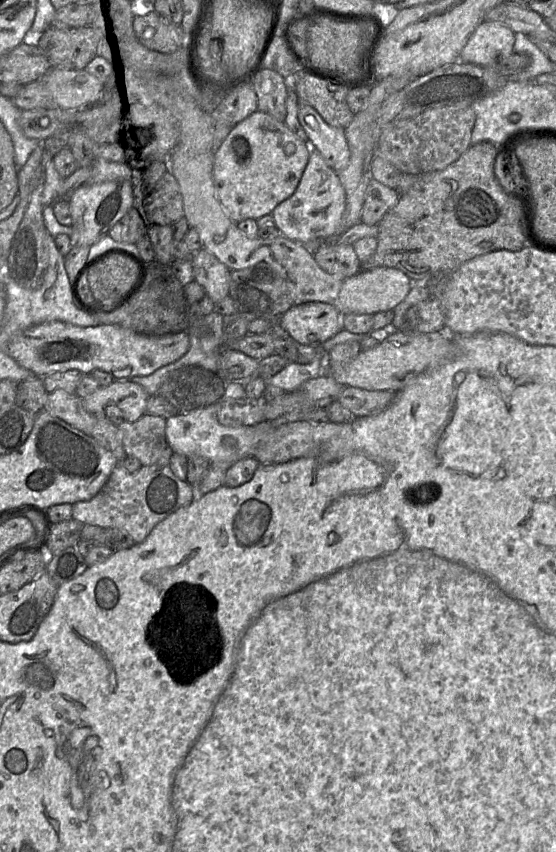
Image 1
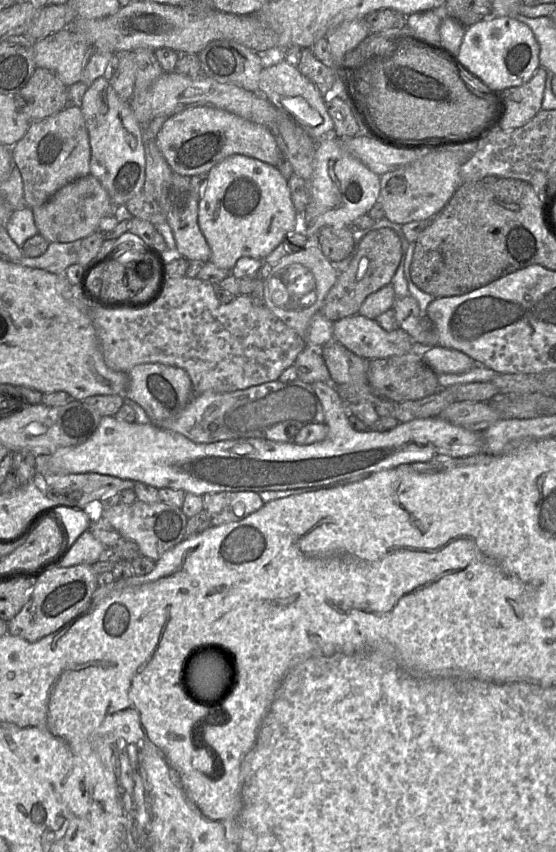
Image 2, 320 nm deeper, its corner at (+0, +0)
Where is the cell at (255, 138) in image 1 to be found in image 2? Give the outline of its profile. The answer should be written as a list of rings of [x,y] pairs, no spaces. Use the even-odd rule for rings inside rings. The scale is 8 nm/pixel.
[[[236,154],[212,167],[207,176],[198,204],[198,225],[210,246],[210,261],[217,267],[232,270],[241,257],[264,260],[287,233],[300,229],[288,180],[276,166]]]

